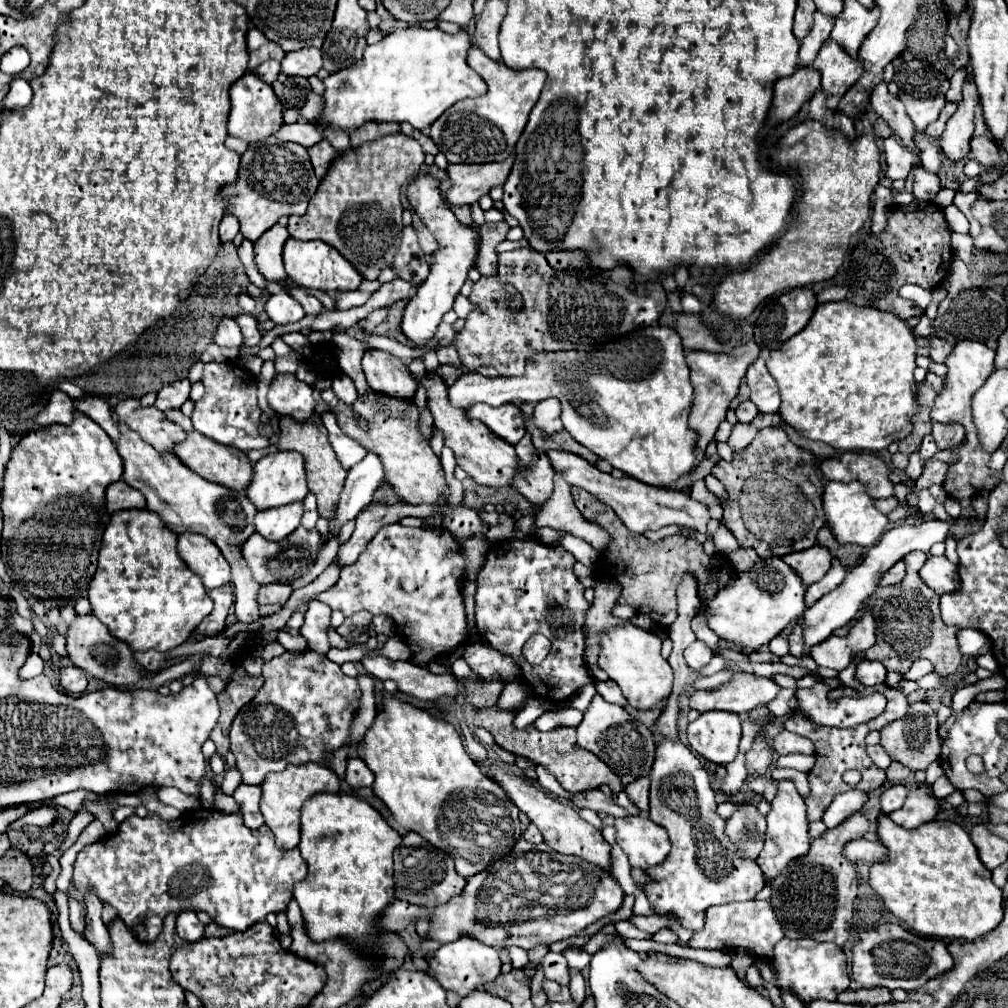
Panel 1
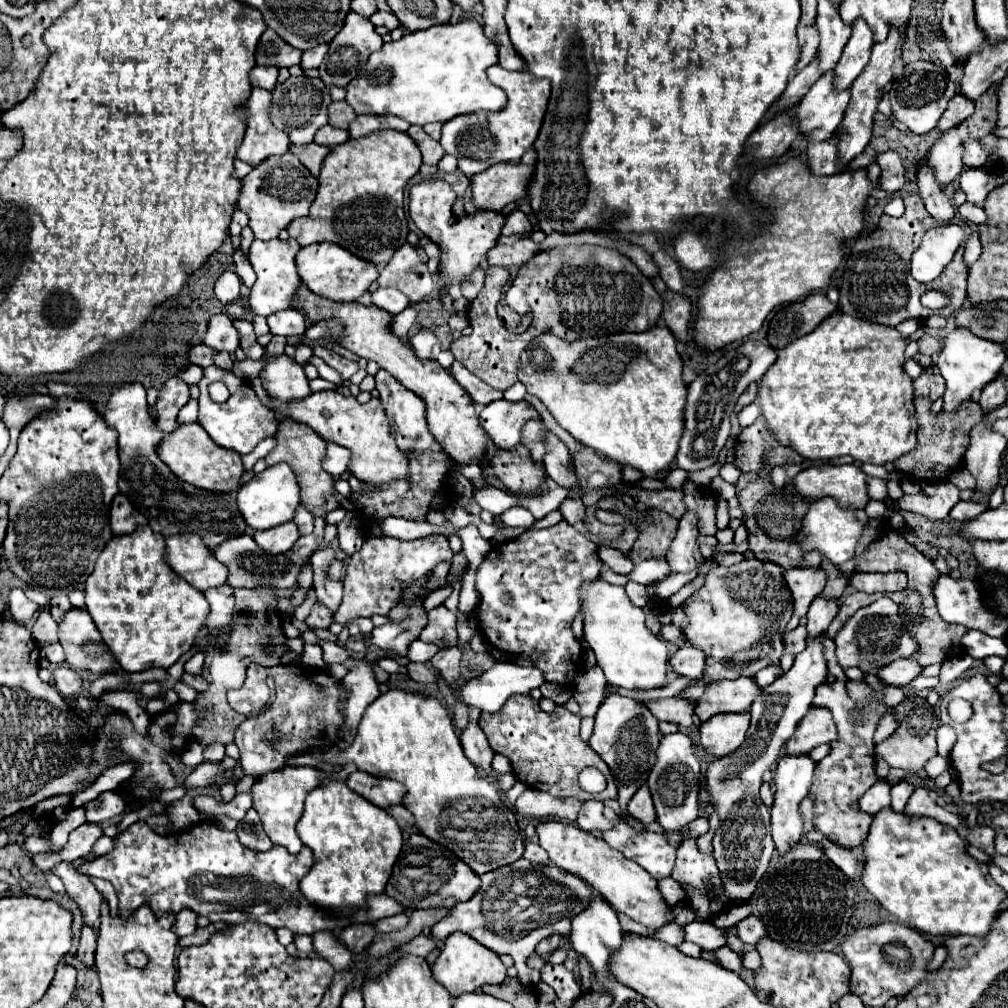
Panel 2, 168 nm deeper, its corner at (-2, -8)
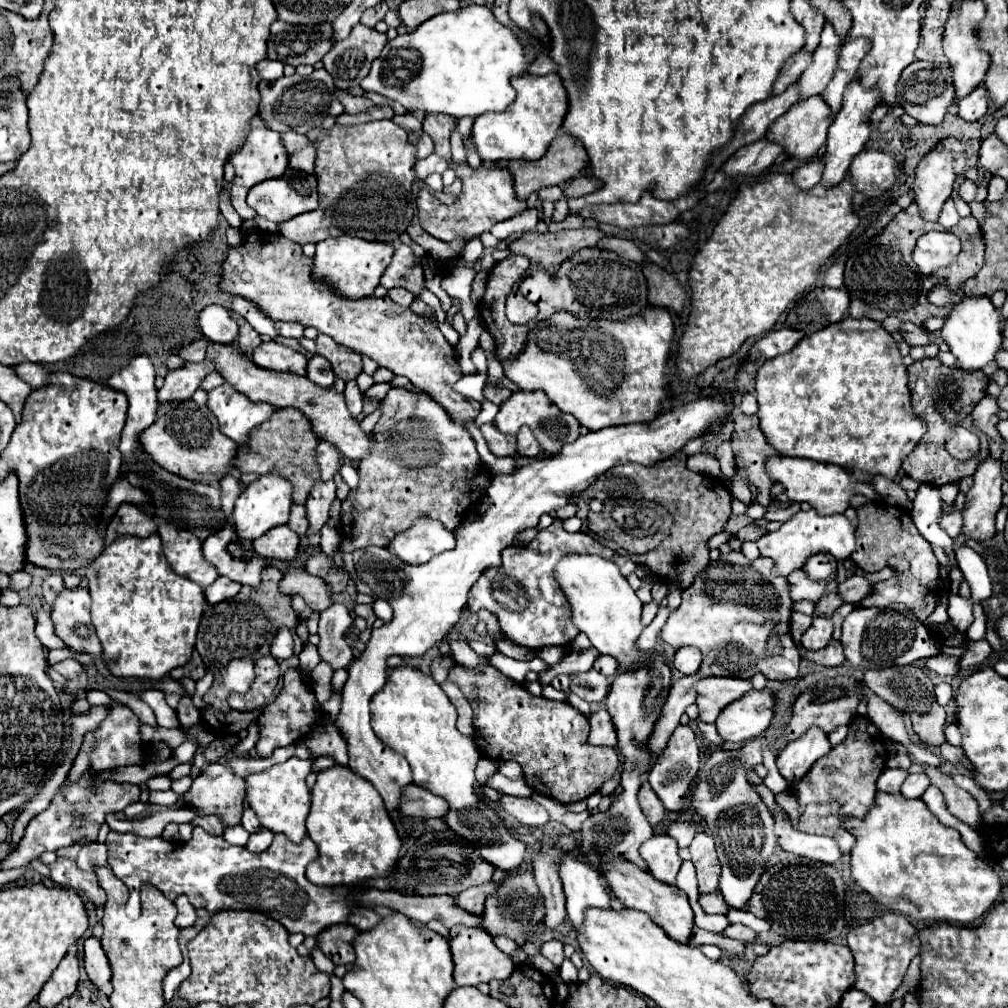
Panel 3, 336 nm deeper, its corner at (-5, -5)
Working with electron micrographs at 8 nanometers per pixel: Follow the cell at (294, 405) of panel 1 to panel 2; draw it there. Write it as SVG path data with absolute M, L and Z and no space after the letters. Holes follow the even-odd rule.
M286 354L272 358L264 356L264 368L260 372L260 380L264 390L272 398L278 398L282 402L302 400L312 394L302 366Z

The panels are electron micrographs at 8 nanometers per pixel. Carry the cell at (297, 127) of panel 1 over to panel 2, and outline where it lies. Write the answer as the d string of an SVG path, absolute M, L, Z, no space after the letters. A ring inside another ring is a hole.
M330 124L322 126L318 132L316 132L316 144L324 144L324 146L336 146L336 144L342 144L348 140L348 130L342 130L342 128L334 128Z

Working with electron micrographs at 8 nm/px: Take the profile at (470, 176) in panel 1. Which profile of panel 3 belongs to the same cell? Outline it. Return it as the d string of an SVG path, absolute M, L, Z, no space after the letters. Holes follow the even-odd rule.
M561 133L551 141L551 145L547 147L547 153L541 161L523 161L523 159L513 159L513 161L507 161L505 167L511 175L513 175L513 183L515 183L515 195L517 199L527 199L531 193L539 191L541 187L553 187L553 185L561 185L563 181L571 179L571 177L577 177L587 165L587 153L583 151L583 145L575 139L571 139L569 135Z

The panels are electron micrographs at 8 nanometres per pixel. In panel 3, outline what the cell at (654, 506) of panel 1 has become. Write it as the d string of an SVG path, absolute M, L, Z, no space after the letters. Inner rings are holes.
M515 391L507 401L503 401L499 405L499 411L497 411L493 423L505 435L515 435L521 425L527 425L529 429L535 431L535 437L539 445L541 445L541 449L547 451L547 453L557 453L563 445L573 443L579 437L579 423L577 423L577 419L573 415L561 413L547 399L547 395L543 395L539 391L531 391L531 393L527 393L527 391Z

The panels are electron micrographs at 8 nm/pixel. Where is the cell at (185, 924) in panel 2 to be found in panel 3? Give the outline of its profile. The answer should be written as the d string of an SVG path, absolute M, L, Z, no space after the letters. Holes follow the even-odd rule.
M179 897L179 899L175 899L173 901L175 903L175 907L177 907L177 911L179 911L179 915L177 915L177 919L175 919L175 925L179 927L179 929L185 929L185 927L191 927L195 921L197 921L197 911L195 911L195 907L189 903L189 899L187 897Z

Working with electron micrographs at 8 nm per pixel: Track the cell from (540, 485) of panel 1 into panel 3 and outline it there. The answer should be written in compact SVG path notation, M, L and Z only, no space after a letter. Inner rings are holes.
M492 422L485 423L480 427L483 437L487 439L487 445L495 457L511 457L519 459L517 453L517 439L513 435L499 433Z

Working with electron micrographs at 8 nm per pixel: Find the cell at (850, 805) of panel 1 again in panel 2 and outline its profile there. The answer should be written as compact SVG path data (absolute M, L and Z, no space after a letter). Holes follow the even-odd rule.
M878 780L870 790L860 798L860 810L868 814L876 814L876 810L882 810L890 806L890 784L884 780Z

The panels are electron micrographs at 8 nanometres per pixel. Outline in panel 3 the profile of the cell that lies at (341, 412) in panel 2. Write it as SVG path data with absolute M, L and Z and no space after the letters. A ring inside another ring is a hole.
M211 343L207 353L209 353L207 357L215 361L217 371L225 377L225 381L233 383L233 387L237 391L241 391L243 395L247 395L251 401L263 401L263 403L273 405L275 409L283 409L283 407L299 409L311 421L315 435L319 439L335 443L339 447L339 451L349 459L363 459L371 451L373 439L363 433L359 419L355 419L347 409L345 395L339 393L333 385L325 389L325 387L315 385L307 377L299 379L297 375L275 375L273 371L259 371L259 367L255 367L255 363L249 361L233 345Z

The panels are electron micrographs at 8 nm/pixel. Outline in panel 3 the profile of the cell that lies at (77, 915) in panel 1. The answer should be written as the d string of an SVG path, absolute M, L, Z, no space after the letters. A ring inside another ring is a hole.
M89 937L83 943L83 961L85 961L85 971L89 975L89 979L101 989L105 985L109 985L111 979L111 971L109 971L109 963L107 957L101 949L101 941L97 937Z

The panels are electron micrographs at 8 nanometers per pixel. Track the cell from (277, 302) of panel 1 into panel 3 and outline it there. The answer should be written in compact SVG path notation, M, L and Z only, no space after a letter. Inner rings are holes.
M275 321L275 329L277 329L277 333L283 335L283 337L301 339L305 327L303 327L301 323L293 323L293 321Z

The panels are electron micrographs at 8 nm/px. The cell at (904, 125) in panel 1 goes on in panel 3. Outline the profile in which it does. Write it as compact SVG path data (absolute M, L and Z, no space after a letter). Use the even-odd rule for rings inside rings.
M947 199L947 203L943 205L943 211L941 211L941 215L939 215L939 223L941 223L945 229L949 229L949 227L957 225L959 219L961 219L961 217L959 217L959 213L957 213L957 209L955 209L953 199Z

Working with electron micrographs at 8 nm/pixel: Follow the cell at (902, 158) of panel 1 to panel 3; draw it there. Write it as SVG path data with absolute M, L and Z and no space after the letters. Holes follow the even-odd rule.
M861 151L853 159L849 175L855 179L857 191L867 197L879 197L895 185L895 159L883 151Z

